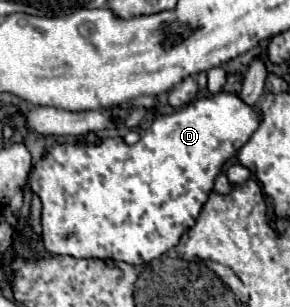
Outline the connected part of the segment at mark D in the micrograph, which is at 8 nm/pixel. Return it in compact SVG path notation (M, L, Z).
M220 91L214 93L210 97L202 97L196 99L194 103L184 105L178 113L170 113L170 115L158 115L152 125L146 129L146 133L142 135L142 139L136 145L126 145L122 141L122 137L108 137L102 141L102 145L94 145L94 147L82 147L82 145L68 145L68 143L56 143L48 155L44 159L40 159L32 171L32 191L38 193L38 197L42 199L42 243L46 247L46 251L50 255L72 255L72 257L96 257L96 259L114 259L114 261L124 261L124 263L132 263L132 265L140 265L140 263L150 263L152 259L158 259L160 255L164 255L166 251L170 251L172 247L176 247L176 243L180 241L182 233L186 229L190 229L200 213L200 207L206 203L208 193L214 187L214 179L216 175L222 171L224 161L232 159L236 155L236 151L252 137L252 133L258 129L262 121L262 115L258 113L256 107L250 107L248 103L244 103L238 95L228 93L228 91Z

